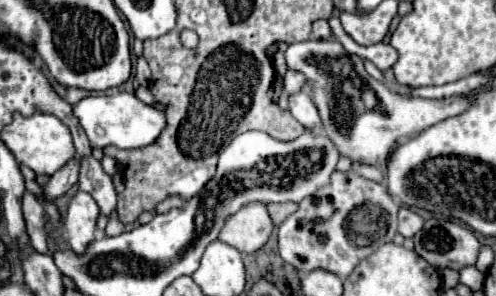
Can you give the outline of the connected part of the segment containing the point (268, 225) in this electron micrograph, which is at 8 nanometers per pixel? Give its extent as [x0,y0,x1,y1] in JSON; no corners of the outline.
[218,203,274,253]

